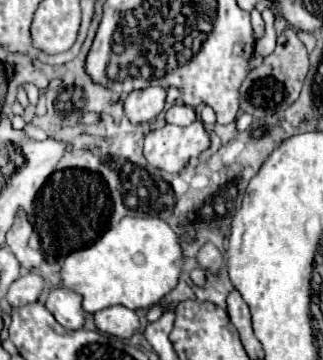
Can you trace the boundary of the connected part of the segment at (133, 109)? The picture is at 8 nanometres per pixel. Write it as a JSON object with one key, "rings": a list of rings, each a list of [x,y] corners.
{"rings":[[[159,85],[131,91],[123,103],[125,115],[133,123],[153,121],[165,109],[165,97],[167,97],[167,87],[159,87]]]}

